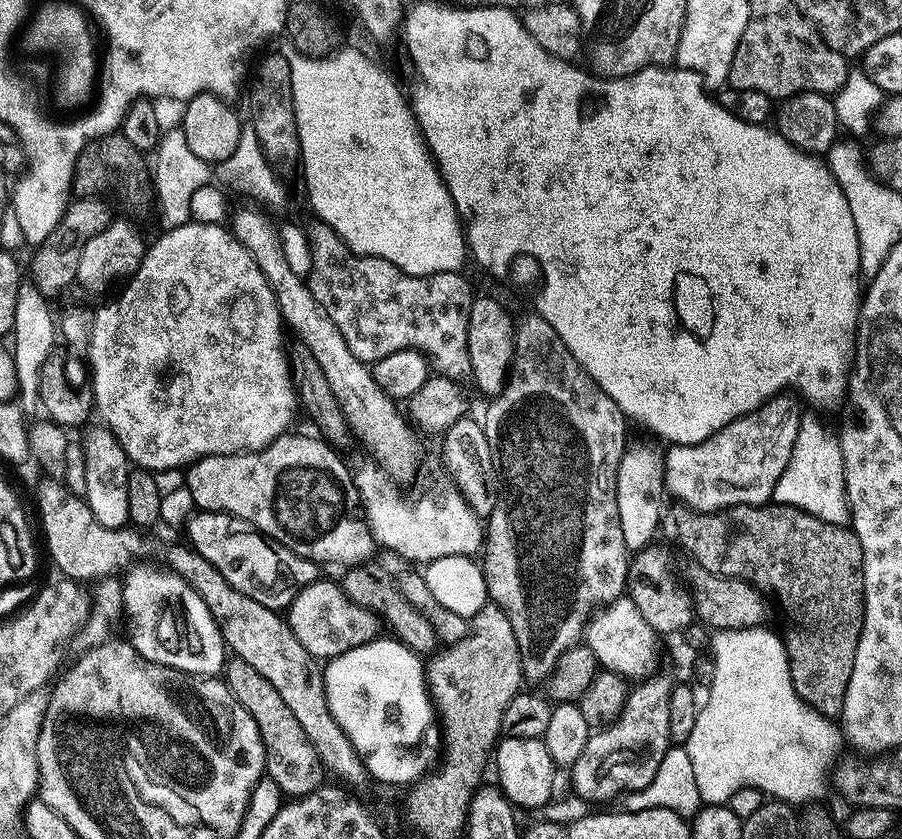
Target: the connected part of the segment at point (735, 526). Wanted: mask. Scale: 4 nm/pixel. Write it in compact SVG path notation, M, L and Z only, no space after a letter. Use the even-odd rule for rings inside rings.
M775 502L735 504L719 512L698 512L687 506L676 506L672 524L681 546L705 568L705 573L745 580L764 594L773 592L800 616L802 623L808 624L801 632L786 636L790 678L797 694L815 711L827 718L839 717L844 711L846 686L854 670L854 654L864 625L864 555L851 527L822 522L814 514Z

